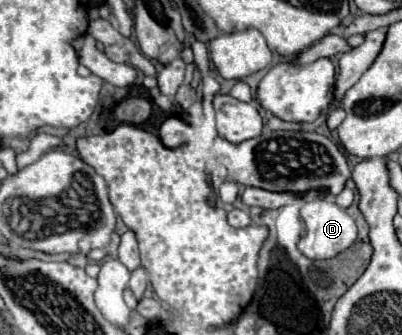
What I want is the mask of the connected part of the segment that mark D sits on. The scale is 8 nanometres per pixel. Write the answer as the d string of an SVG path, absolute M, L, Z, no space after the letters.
M331 198L307 200L301 208L301 218L307 226L307 232L305 232L305 236L299 238L299 250L311 260L333 258L339 252L347 250L357 238L357 226L355 226L353 218L343 208L339 208Z

